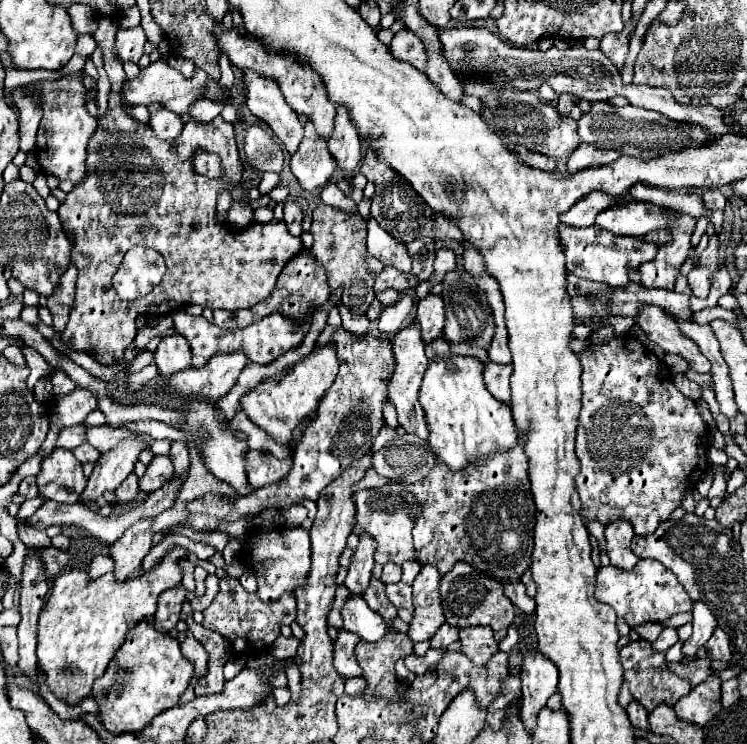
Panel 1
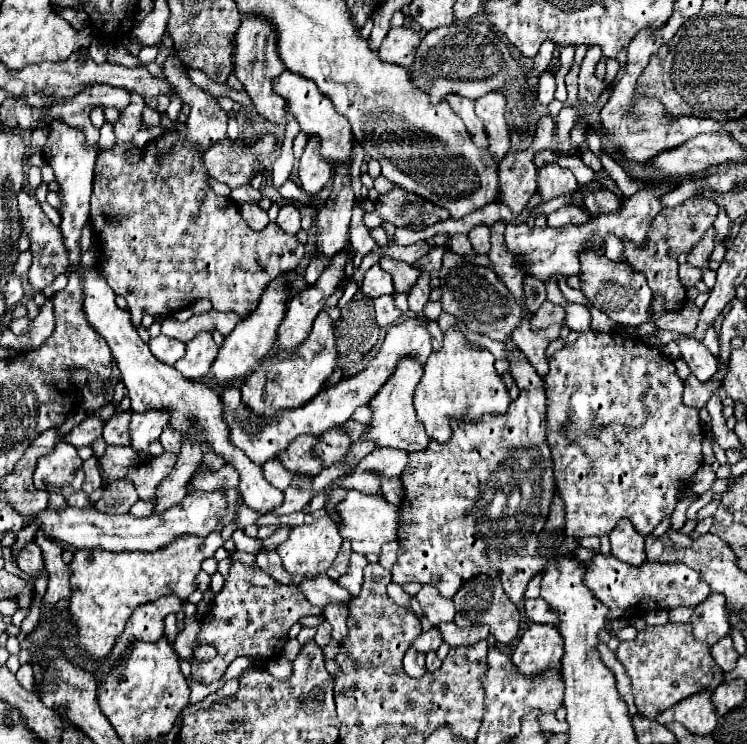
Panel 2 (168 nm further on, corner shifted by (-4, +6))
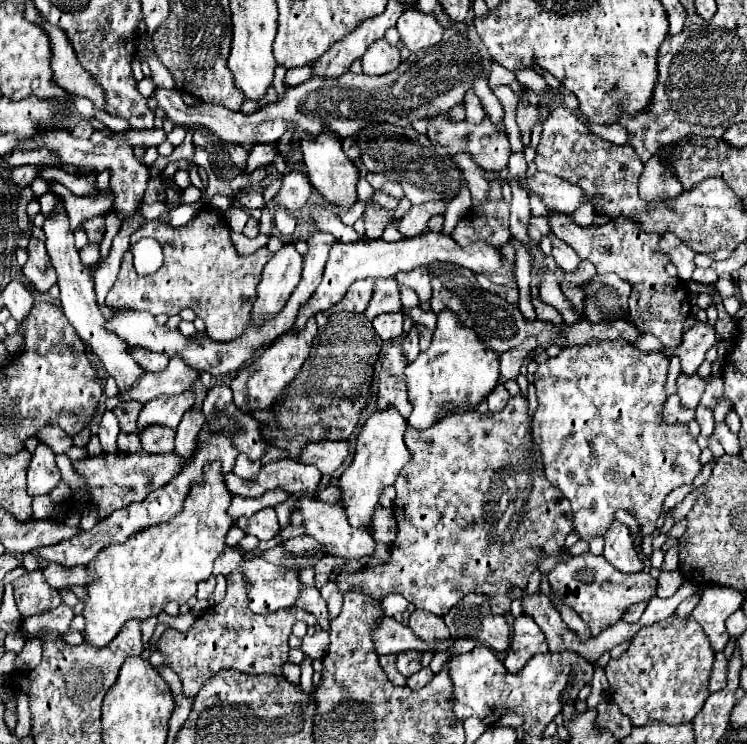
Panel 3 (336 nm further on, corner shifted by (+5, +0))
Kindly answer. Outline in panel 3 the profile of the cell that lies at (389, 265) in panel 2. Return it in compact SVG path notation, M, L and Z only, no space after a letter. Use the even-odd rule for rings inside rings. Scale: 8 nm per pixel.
M389 278L389 280L375 280L375 294L367 306L367 310L363 312L367 320L373 320L379 314L385 312L399 312L401 310L401 300L399 300L399 288L397 288L397 280Z

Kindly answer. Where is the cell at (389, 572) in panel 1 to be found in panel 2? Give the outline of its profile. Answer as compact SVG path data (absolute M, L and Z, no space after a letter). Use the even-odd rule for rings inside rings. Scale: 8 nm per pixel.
M398 542L384 544L384 550L380 554L380 566L392 570L392 566L398 562Z

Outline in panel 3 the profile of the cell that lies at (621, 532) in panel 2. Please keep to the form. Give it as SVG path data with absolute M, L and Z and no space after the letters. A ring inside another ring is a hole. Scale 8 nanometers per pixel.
M617 520L605 532L603 556L609 560L609 564L613 564L617 570L623 570L627 574L643 570L643 562L637 558L637 552L633 548L631 530Z

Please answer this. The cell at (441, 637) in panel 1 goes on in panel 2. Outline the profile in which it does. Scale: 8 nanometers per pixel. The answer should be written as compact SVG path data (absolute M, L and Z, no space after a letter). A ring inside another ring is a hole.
M432 628L432 630L428 630L428 632L422 632L422 634L412 642L412 646L414 646L418 652L438 650L440 644L442 644L442 634L438 634L436 628Z

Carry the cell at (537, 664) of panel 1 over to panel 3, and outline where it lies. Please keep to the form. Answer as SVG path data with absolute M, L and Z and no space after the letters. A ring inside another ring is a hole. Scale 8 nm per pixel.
M521 614L513 624L513 638L505 658L505 668L509 672L519 672L529 658L533 658L535 654L545 654L545 652L549 650L547 650L543 632L535 624L535 620L531 620L531 616Z

